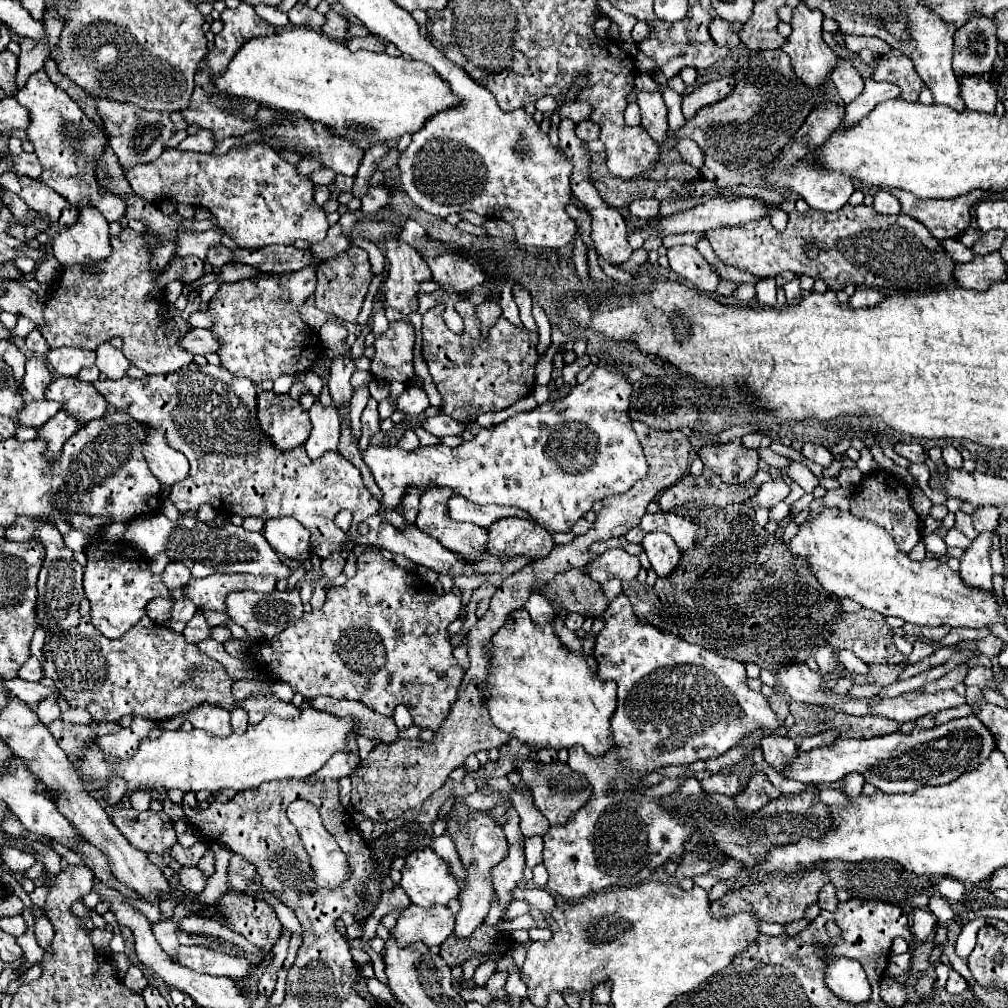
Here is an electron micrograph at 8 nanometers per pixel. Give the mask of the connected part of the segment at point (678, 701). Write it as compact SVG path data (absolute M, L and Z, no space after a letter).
M624 593L610 603L610 611L606 611L604 619L606 627L596 637L596 661L598 677L614 679L618 683L618 707L612 717L616 747L604 757L590 757L580 747L568 751L570 769L586 775L594 789L594 797L566 825L554 825L544 835L544 865L550 875L548 887L564 899L580 899L610 887L638 885L648 879L656 867L666 863L670 855L682 855L694 825L678 823L658 805L660 799L638 797L638 789L644 787L628 781L640 779L664 765L690 765L698 759L720 757L756 729L778 729L782 725L778 715L766 703L766 697L762 693L752 693L746 687L744 663L678 639L672 633L662 633L652 625L636 623L636 615Z

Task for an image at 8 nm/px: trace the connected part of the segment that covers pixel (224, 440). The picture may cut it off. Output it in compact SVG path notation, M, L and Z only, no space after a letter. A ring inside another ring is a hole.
M190 363L190 365L186 365L186 367L182 367L180 371L176 371L176 373L170 373L170 375L156 375L156 377L144 377L144 379L128 379L128 377L122 377L122 379L118 379L118 381L112 381L112 379L106 379L106 381L96 381L96 383L94 383L94 387L96 387L96 389L98 389L98 391L100 391L100 393L102 393L104 397L106 397L106 401L108 401L110 405L114 405L116 409L122 409L122 411L130 413L130 415L132 415L132 417L134 417L136 421L140 421L140 423L146 423L146 425L150 425L150 427L154 427L154 429L158 429L158 431L162 431L162 433L166 435L166 439L168 439L170 447L174 447L176 451L182 451L182 453L184 453L184 455L188 457L188 461L190 461L190 471L188 471L188 477L186 477L184 481L180 481L180 483L174 483L174 485L172 485L172 493L168 495L168 497L170 497L170 501L172 501L172 503L176 505L176 509L178 509L180 513L186 513L186 511L190 511L190 509L192 509L192 511L196 511L196 509L198 509L200 505L208 503L208 505L212 505L212 507L214 507L214 509L216 509L218 513L228 513L228 515L240 515L240 517L252 517L252 515L254 515L254 517L260 517L260 519L264 519L264 521L268 521L268 519L276 519L276 517L294 517L294 519L296 519L296 521L300 521L300 523L302 523L302 525L304 525L306 529L310 529L310 533L312 533L312 543L310 543L310 545L312 545L312 553L314 553L314 555L318 555L320 559L328 557L328 555L330 555L332 551L340 551L340 549L342 549L342 543L346 541L346 537L348 537L348 535L352 535L356 543L366 543L366 545L376 545L376 547L382 547L382 549L388 549L388 551L392 551L392 553L398 553L398 555L404 555L404 557L408 557L408 559L410 559L412 563L416 563L416 565L424 565L424 567L428 567L428 569L436 569L438 573L444 573L444 575L450 575L450 577L456 577L456 575L486 575L486 577L488 577L488 583L492 583L492 585L500 585L500 583L502 583L504 579L508 579L508 577L510 577L510 575L512 575L514 571L522 569L522 567L524 567L524 565L528 563L528 559L522 559L522 557L518 557L518 559L510 559L510 561L504 561L504 559L498 559L498 557L494 557L494 555L486 553L486 555L482 555L482 559L478 559L478 563L474 563L474 567L466 567L466 563L462 563L462 561L458 559L458 555L454 555L454 553L452 553L450 549L444 549L444 547L442 547L442 545L440 545L440 543L438 543L436 539L430 539L430 535L426 535L426 533L418 531L418 527L416 527L416 525L408 525L408 527L404 527L404 529L396 529L396 527L394 527L392 523L388 523L388 521L384 521L384 519L380 517L380 509L382 509L382 507L380 507L380 501L378 501L378 499L376 499L374 495L370 495L370 491L368 491L368 489L364 487L364 483L362 483L362 477L360 477L360 471L358 471L358 469L356 469L356 467L354 467L354 465L352 465L350 461L346 461L346 459L344 459L344 457L342 457L340 453L336 453L336 451L330 451L330 453L324 453L324 455L322 455L320 459L312 461L312 459L310 459L310 457L306 455L304 447L294 447L294 449L290 449L290 451L280 451L280 449L276 449L276 447L272 445L270 437L268 437L268 435L266 435L266 433L264 433L264 431L260 429L260 423L258 423L258 417L256 417L256 395L258 395L258 389L256 389L256 385L254 385L254 383L250 383L250 379L246 379L246 377L234 377L234 375L232 375L232 373L230 373L230 371L226 369L226 367L222 367L222 365L220 365L220 367L214 367L214 365L210 365L210 363L208 363L208 365L196 365L196 363ZM342 509L348 509L348 511L352 511L352 525L350 525L350 529L348 529L348 535L346 535L344 531L340 531L340 529L336 527L336 523L334 523L336 515L338 515L338 513L340 513ZM360 523L366 523L366 525L368 525L368 533L366 533L366 535L362 535L362 533L358 531L358 525L360 525Z

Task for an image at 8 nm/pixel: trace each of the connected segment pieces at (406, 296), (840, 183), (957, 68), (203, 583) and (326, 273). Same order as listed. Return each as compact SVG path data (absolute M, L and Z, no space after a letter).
M402 239L384 241L386 259L390 263L388 275L382 285L382 293L388 305L398 309L404 315L418 311L418 293L420 283L430 281L430 269L426 261L418 255L414 247Z
M806 161L794 165L790 177L766 171L766 181L770 185L792 187L792 191L810 205L810 209L818 211L838 211L854 193L854 183L844 175L828 173Z
M974 13L970 23L954 33L954 75L958 79L968 75L990 75L996 59L996 45L994 19Z
M210 575L204 579L190 579L186 583L186 593L198 609L224 611L224 601L230 591L256 591L270 593L276 589L272 577L252 577L252 575Z
M350 245L344 253L328 259L318 267L318 287L314 293L316 307L322 309L324 313L334 313L348 323L356 323L370 281L372 281L372 271L368 263L368 253L356 245Z

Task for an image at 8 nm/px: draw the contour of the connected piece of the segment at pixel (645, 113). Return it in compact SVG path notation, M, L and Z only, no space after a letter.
M636 91L636 103L642 111L642 127L660 143L668 131L668 111L660 91Z

